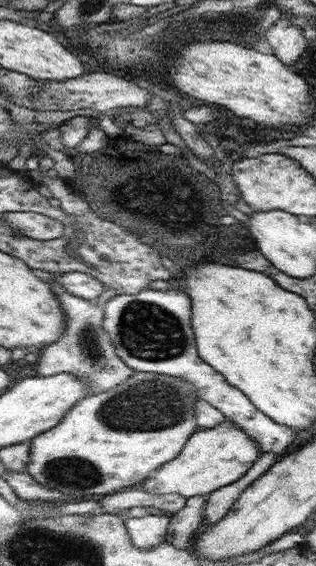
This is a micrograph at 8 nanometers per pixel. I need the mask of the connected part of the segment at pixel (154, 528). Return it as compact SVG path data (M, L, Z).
M145 515L144 517L125 517L124 524L130 540L140 549L152 549L168 539L169 519L166 515Z

